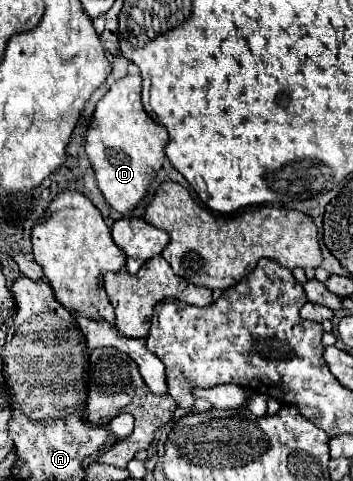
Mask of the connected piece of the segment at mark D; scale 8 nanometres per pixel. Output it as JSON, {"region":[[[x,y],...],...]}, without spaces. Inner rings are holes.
{"region":[[[127,74],[117,80],[97,102],[85,134],[85,152],[107,204],[111,204],[117,212],[127,214],[143,200],[149,182],[163,164],[163,148],[167,140],[169,136],[165,126],[159,126],[141,104],[141,76]]]}

